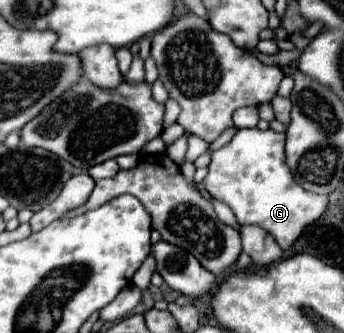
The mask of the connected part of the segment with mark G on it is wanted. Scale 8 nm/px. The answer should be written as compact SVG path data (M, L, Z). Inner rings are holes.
M238 130L226 146L212 152L204 186L216 200L230 206L242 226L262 226L284 250L288 250L304 228L314 224L328 206L326 194L312 194L302 186L296 186L296 180L284 162L284 134L272 130Z

